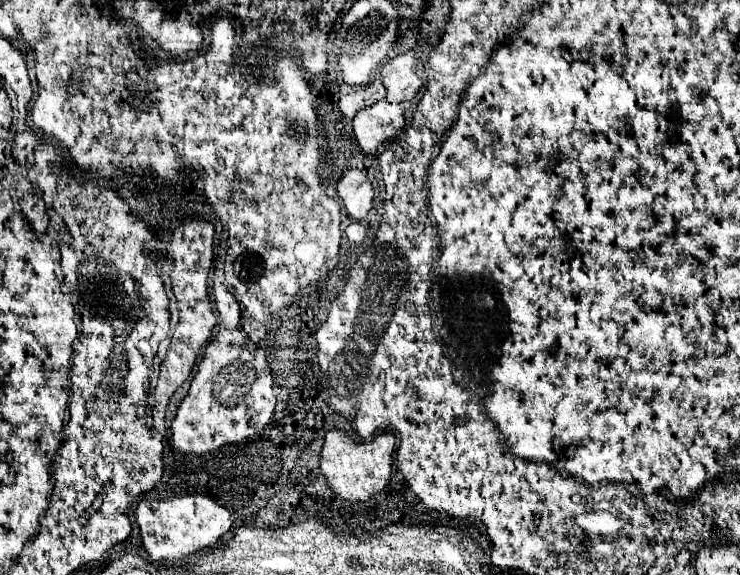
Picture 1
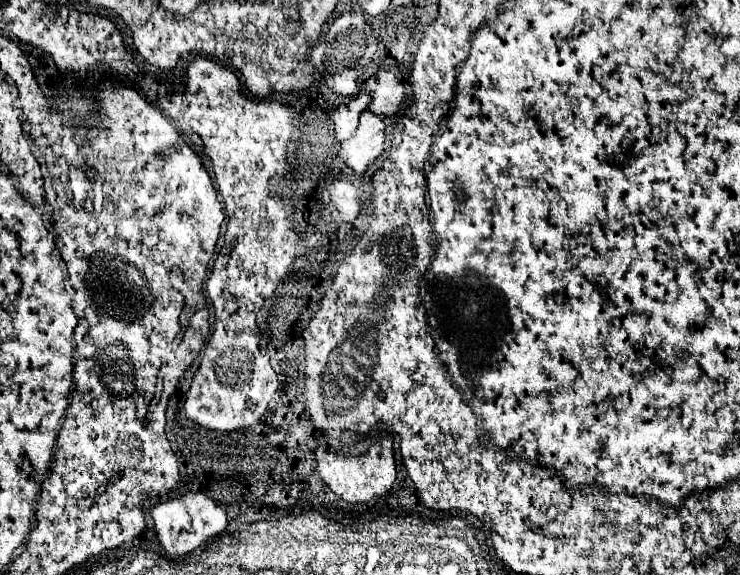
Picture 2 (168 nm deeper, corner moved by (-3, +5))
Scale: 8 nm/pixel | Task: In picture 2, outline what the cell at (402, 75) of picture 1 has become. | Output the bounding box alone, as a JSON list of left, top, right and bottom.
[363,70,405,116]

